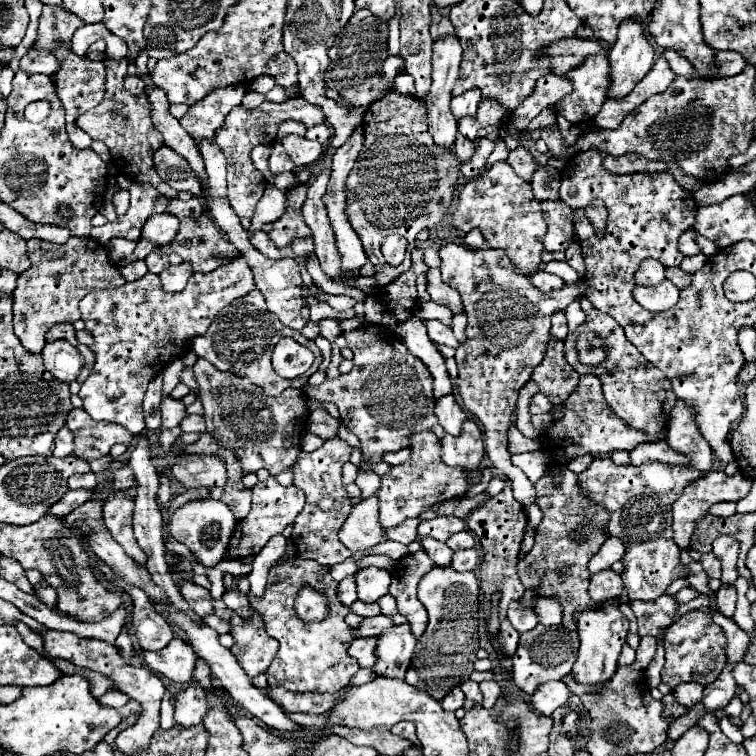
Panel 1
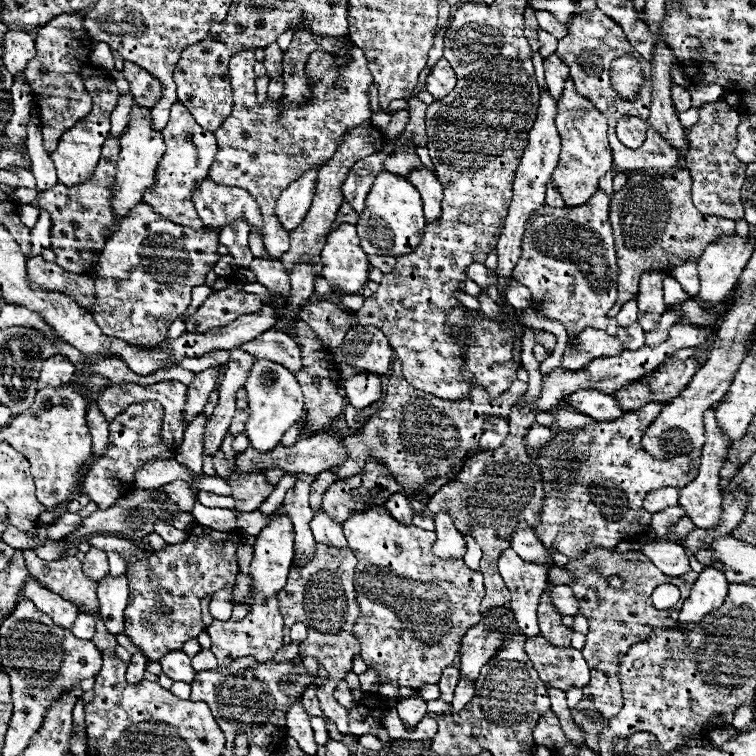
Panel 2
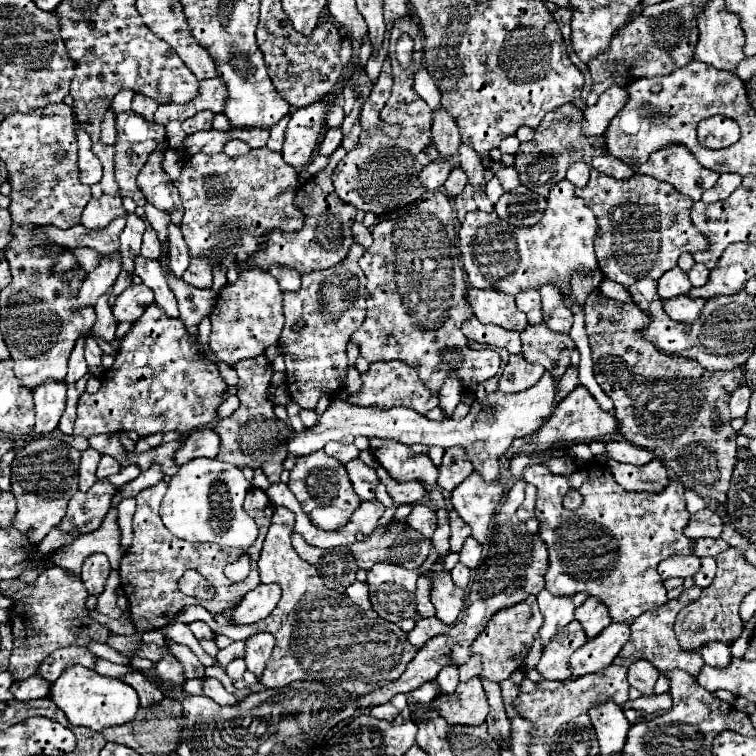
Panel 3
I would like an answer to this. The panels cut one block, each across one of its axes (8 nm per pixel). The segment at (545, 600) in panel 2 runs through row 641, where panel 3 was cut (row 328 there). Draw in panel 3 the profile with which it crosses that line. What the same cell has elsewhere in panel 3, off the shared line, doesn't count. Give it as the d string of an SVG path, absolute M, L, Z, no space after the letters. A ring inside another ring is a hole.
M546 284L540 288L540 296L542 296L544 324L554 332L568 334L568 330L572 328L572 312L564 306L562 294L554 286Z

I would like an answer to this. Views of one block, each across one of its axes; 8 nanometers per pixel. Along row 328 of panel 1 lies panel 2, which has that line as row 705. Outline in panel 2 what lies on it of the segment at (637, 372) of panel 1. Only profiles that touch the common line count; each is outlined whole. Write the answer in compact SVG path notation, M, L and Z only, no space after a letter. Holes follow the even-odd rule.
M594 550L580 558L580 560L570 560L568 566L564 566L576 576L576 582L572 584L574 596L578 598L580 604L580 614L588 618L590 632L586 634L586 646L582 650L588 666L590 666L590 682L588 686L582 688L584 698L578 704L578 710L572 710L572 720L584 730L584 742L598 754L598 730L604 724L590 722L588 718L582 718L582 708L584 706L594 706L602 712L604 722L616 716L622 708L622 692L620 692L620 682L618 682L618 654L624 654L632 644L644 642L652 630L656 628L674 628L678 622L678 614L682 610L682 604L686 600L686 594L690 594L692 584L696 582L696 572L688 572L678 578L664 576L642 552L626 552L626 554L616 554L612 550ZM598 564L600 572L594 574L592 566ZM620 576L624 580L622 588L612 588L608 584L608 578ZM660 584L674 584L680 588L682 598L678 600L676 606L668 610L656 610L652 604L652 592ZM576 712L576 714L574 714Z

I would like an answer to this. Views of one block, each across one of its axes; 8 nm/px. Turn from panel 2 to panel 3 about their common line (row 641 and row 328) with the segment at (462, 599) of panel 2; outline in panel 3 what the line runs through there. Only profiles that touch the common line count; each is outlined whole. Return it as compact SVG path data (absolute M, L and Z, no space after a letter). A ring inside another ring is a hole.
M434 192L426 198L426 210L414 214L402 214L398 218L382 218L372 230L374 242L364 252L360 268L368 278L366 304L368 312L358 328L350 336L360 348L360 356L368 362L380 360L402 360L418 370L422 384L430 392L438 392L446 376L456 376L468 392L476 392L476 386L496 376L500 368L500 356L496 350L472 350L468 338L462 334L462 324L472 316L470 304L466 302L466 280L460 262L458 230L452 202L444 192Z

